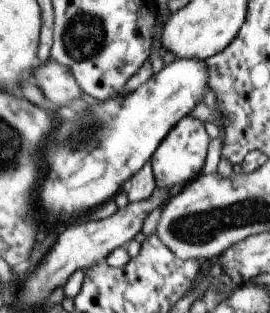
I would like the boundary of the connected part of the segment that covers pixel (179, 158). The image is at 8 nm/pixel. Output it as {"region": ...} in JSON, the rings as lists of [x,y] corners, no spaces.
{"region":[[[184,116],[158,144],[158,148],[149,159],[157,188],[168,188],[172,193],[190,183],[201,173],[209,142],[203,123],[192,116]]]}

